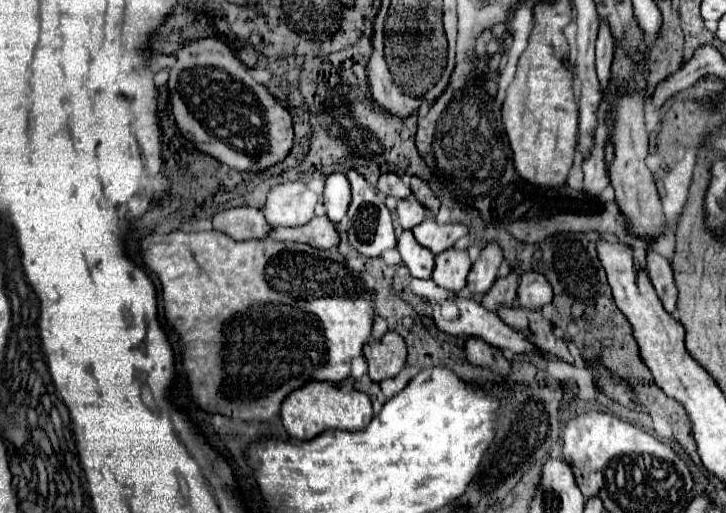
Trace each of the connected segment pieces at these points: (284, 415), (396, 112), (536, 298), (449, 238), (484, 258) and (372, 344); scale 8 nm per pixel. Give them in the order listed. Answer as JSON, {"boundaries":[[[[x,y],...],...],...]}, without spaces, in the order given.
{"boundaries":[[[[312,381],[312,383],[306,383],[304,387],[292,391],[292,395],[288,395],[288,399],[284,399],[282,411],[280,411],[280,419],[282,419],[284,429],[288,431],[288,437],[292,437],[296,441],[312,439],[328,429],[346,429],[346,431],[364,429],[372,417],[374,417],[372,403],[366,393],[340,391],[334,385],[324,383],[324,381]]],[[[384,7],[378,9],[374,21],[372,21],[372,27],[374,27],[374,35],[372,35],[372,55],[370,55],[370,61],[366,65],[366,77],[368,77],[368,87],[370,87],[370,95],[372,95],[372,101],[382,107],[384,111],[388,111],[392,117],[398,117],[398,119],[408,119],[408,115],[414,115],[422,103],[426,103],[428,107],[438,99],[438,95],[444,93],[444,87],[448,87],[448,79],[452,75],[444,75],[444,79],[440,79],[440,83],[436,83],[436,87],[432,87],[432,91],[428,91],[428,95],[408,95],[408,91],[404,91],[404,87],[400,87],[400,83],[396,83],[396,79],[392,79],[392,67],[388,67],[386,59],[384,59]]],[[[524,273],[520,277],[518,287],[518,305],[528,309],[542,309],[546,303],[552,303],[552,287],[548,285],[546,277],[540,273]]],[[[428,217],[424,223],[416,225],[412,229],[414,233],[414,239],[430,249],[434,255],[450,249],[460,237],[464,237],[468,233],[466,225],[460,225],[460,223],[448,223],[448,225],[438,225],[432,217]]],[[[488,245],[486,249],[482,249],[478,261],[472,265],[466,289],[472,295],[486,295],[492,283],[496,281],[496,271],[500,265],[502,265],[502,251],[498,245]]],[[[388,331],[380,339],[370,339],[364,345],[364,357],[368,361],[368,375],[372,381],[396,377],[406,365],[406,343],[402,335]]]]}

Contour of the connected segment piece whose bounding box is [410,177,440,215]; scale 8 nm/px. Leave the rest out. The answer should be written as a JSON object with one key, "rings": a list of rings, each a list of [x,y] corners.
{"rings":[[[412,177],[412,179],[410,179],[410,189],[412,189],[412,195],[414,195],[420,203],[424,203],[424,207],[428,207],[428,211],[430,211],[432,215],[438,213],[440,201],[434,197],[434,193],[430,191],[430,187],[428,187],[426,181],[422,181],[422,179],[418,179],[418,177]]]}

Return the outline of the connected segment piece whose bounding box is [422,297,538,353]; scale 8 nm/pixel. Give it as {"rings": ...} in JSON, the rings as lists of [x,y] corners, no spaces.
{"rings":[[[422,297],[430,307],[432,307],[432,319],[434,319],[434,325],[438,331],[442,333],[448,333],[448,335],[456,335],[456,337],[464,337],[468,339],[468,335],[480,335],[480,339],[484,339],[486,343],[492,343],[492,347],[500,347],[500,351],[504,349],[510,349],[512,353],[538,353],[538,349],[526,341],[526,337],[518,331],[514,331],[512,327],[508,327],[498,315],[486,311],[480,303],[476,303],[474,299],[462,299],[462,297],[454,297],[454,303],[458,307],[458,317],[452,319],[452,321],[446,321],[442,315],[440,315],[440,303],[434,299],[434,297]]]}

